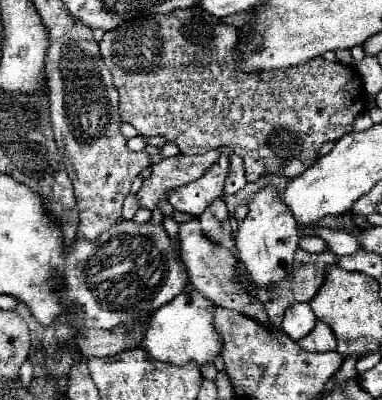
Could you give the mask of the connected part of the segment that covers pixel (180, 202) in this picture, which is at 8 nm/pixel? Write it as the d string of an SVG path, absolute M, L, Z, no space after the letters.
M222 154L218 162L210 170L206 170L202 178L168 192L168 202L178 212L200 216L212 204L212 200L222 198L228 170L230 170L230 160L226 154Z

